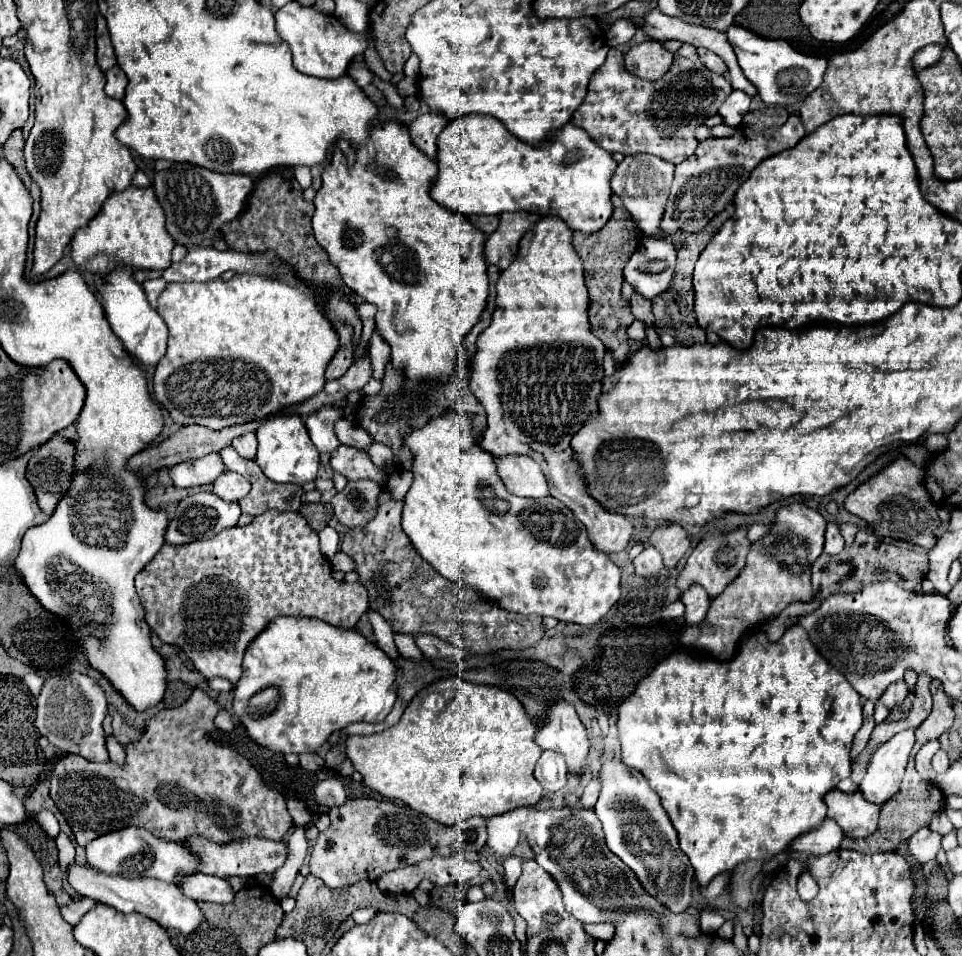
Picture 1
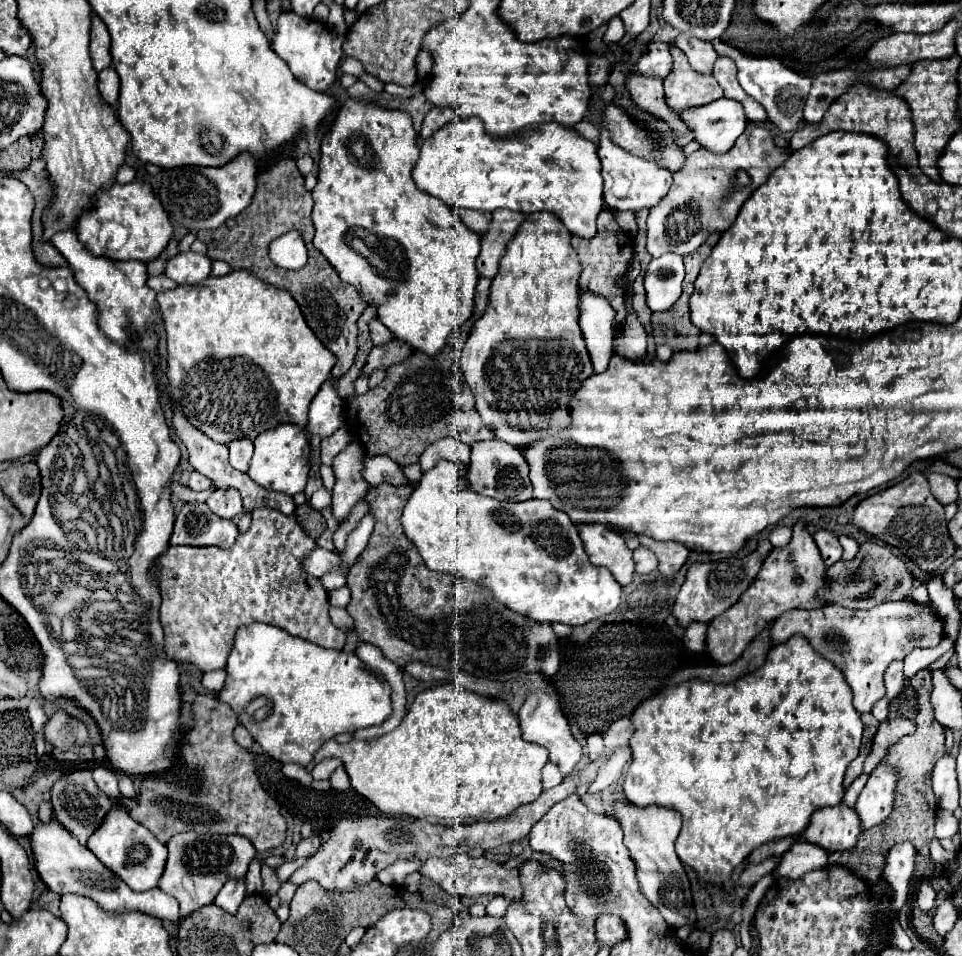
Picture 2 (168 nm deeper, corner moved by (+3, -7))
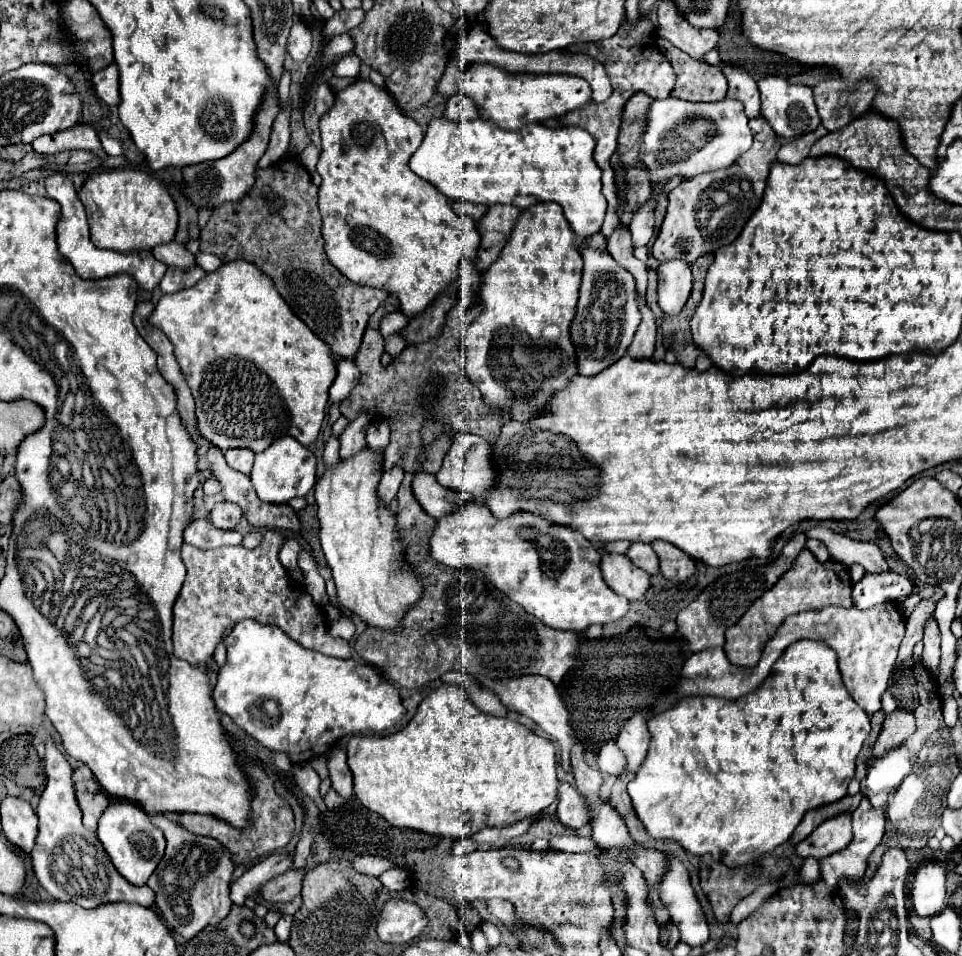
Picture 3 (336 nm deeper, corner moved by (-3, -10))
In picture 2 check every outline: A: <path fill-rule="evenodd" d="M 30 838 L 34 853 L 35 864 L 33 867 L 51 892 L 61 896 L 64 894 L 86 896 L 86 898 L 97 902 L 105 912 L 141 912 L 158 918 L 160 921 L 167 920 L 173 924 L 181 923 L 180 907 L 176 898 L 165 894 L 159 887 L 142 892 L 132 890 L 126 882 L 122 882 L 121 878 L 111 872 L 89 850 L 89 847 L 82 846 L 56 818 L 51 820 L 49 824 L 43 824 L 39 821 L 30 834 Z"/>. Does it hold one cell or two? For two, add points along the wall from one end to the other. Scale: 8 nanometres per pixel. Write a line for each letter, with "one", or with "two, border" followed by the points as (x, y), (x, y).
A: one

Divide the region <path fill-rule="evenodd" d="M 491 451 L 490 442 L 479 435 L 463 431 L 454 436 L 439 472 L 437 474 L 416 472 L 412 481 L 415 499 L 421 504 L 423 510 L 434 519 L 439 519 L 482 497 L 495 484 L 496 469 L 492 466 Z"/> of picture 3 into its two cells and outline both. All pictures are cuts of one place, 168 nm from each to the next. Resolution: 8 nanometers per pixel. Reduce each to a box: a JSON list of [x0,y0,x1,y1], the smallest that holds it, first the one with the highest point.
[[436,431,496,499],[412,471,474,519]]

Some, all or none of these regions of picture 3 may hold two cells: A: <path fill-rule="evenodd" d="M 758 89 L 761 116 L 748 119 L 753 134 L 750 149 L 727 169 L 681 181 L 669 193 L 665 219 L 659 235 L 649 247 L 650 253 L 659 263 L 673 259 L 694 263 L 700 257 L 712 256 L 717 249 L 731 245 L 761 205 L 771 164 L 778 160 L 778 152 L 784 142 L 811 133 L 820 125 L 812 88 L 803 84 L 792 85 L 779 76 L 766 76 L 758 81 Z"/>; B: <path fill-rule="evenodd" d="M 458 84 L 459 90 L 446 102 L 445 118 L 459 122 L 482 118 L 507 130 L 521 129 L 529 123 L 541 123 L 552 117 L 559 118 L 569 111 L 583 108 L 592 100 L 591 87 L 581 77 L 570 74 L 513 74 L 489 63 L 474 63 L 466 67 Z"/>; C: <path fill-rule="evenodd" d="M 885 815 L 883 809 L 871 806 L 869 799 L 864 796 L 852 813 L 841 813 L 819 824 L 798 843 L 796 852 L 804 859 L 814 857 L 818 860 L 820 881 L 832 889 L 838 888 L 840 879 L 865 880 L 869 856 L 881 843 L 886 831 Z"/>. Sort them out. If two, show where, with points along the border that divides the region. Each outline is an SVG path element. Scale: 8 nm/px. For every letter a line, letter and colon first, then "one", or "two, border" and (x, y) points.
A: two, border (762, 115), (770, 128), (784, 141)
B: two, border (459, 89), (479, 108), (480, 117)
C: two, border (852, 813), (851, 840), (844, 848), (818, 860)

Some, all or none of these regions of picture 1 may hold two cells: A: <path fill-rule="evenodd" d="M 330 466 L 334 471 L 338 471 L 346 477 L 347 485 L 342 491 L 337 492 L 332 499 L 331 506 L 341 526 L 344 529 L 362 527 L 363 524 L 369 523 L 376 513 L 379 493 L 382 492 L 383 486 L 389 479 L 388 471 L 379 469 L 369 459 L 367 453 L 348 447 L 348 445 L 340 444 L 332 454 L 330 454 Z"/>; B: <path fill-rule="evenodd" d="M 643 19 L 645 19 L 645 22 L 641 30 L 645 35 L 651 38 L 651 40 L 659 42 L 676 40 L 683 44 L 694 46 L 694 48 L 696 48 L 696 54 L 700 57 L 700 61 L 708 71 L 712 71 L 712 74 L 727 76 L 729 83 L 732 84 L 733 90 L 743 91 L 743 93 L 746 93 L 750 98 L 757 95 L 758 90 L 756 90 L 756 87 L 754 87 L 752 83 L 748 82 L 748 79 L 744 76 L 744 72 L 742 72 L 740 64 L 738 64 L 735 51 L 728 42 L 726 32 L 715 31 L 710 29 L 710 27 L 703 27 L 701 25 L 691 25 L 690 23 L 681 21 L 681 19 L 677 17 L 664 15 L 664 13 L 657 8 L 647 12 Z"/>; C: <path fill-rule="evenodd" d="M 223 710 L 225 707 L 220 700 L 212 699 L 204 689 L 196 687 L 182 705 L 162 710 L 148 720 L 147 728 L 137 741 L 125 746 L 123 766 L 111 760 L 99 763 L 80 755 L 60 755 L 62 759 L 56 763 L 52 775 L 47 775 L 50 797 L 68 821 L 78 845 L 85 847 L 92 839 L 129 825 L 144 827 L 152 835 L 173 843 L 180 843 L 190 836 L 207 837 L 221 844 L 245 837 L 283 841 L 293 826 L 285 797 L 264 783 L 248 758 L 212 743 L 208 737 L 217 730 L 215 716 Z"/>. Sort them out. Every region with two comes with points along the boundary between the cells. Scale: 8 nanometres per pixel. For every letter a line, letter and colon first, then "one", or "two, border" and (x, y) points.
A: two, border (347, 480), (369, 478), (382, 486)
B: two, border (696, 48), (705, 47), (715, 52), (722, 59), (727, 69), (727, 75)
C: one

